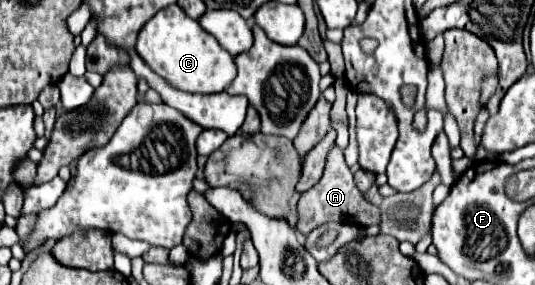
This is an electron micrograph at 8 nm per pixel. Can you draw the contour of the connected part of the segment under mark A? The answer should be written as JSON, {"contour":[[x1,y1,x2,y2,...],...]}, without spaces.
{"contour":[[334,143,328,151,326,157,326,169,322,179,318,181,318,185,314,185,312,189,308,189,306,193,300,195,298,201,298,231,308,235,312,229,320,227,322,223,328,221,344,221,348,219,348,223,352,225,362,225,362,227,370,227,380,223,380,209,376,209,376,205,372,205,370,201,364,199,364,195,358,191,354,177,350,173,350,169,344,163,344,155,340,151,340,147]]}

